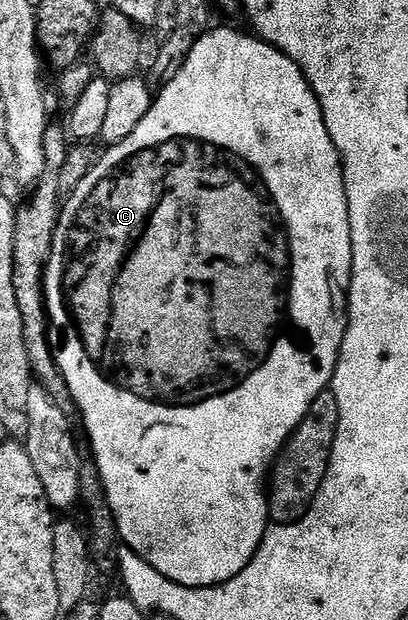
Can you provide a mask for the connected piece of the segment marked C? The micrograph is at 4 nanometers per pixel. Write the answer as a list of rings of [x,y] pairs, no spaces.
[[[209,29],[194,44],[188,62],[182,64],[179,78],[163,87],[164,94],[157,93],[154,98],[154,108],[140,126],[134,129],[129,141],[120,142],[109,149],[108,158],[97,157],[96,167],[86,176],[84,185],[75,194],[63,199],[62,209],[56,219],[56,230],[52,233],[52,251],[48,256],[48,265],[44,267],[44,304],[48,308],[48,343],[52,345],[52,356],[56,359],[58,368],[70,388],[72,398],[76,401],[79,417],[84,417],[84,426],[88,429],[86,435],[90,443],[91,456],[100,470],[100,478],[104,482],[110,508],[116,518],[116,530],[119,541],[129,546],[138,557],[146,560],[162,576],[174,580],[183,586],[217,586],[228,582],[258,552],[264,534],[270,529],[268,517],[268,495],[266,479],[277,461],[278,455],[285,449],[292,433],[302,424],[306,412],[310,412],[310,404],[320,394],[325,393],[332,385],[332,377],[340,362],[342,340],[348,327],[348,286],[352,283],[352,237],[350,236],[350,208],[346,198],[344,183],[344,166],[340,163],[338,148],[334,148],[334,140],[330,140],[330,132],[326,132],[326,120],[322,116],[322,108],[306,80],[306,76],[280,50],[275,50],[268,42],[251,33],[243,34],[240,30]]]

